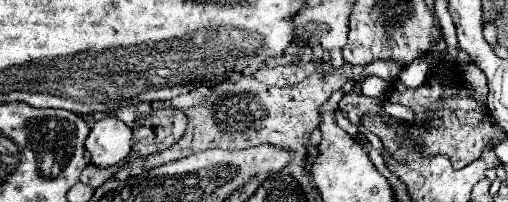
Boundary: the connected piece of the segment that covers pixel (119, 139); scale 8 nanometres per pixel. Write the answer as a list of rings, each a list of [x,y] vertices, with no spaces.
[[[103,118],[91,128],[85,150],[89,152],[89,164],[97,168],[115,166],[131,152],[131,130],[119,118]]]

